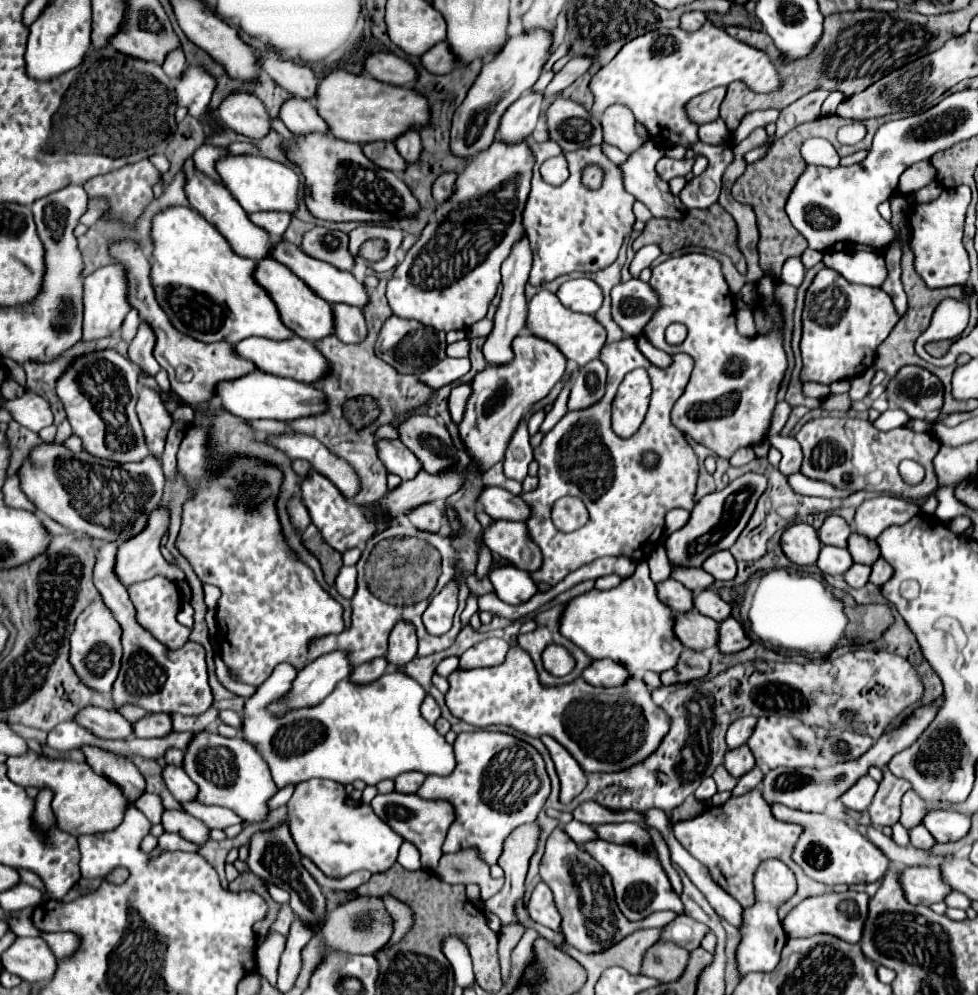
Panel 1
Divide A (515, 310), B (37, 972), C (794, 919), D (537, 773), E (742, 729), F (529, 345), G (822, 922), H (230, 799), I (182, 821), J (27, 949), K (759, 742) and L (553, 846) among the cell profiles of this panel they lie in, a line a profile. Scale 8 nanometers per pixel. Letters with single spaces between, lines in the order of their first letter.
A
B J
C G
D
E
F
H
I
K
L

